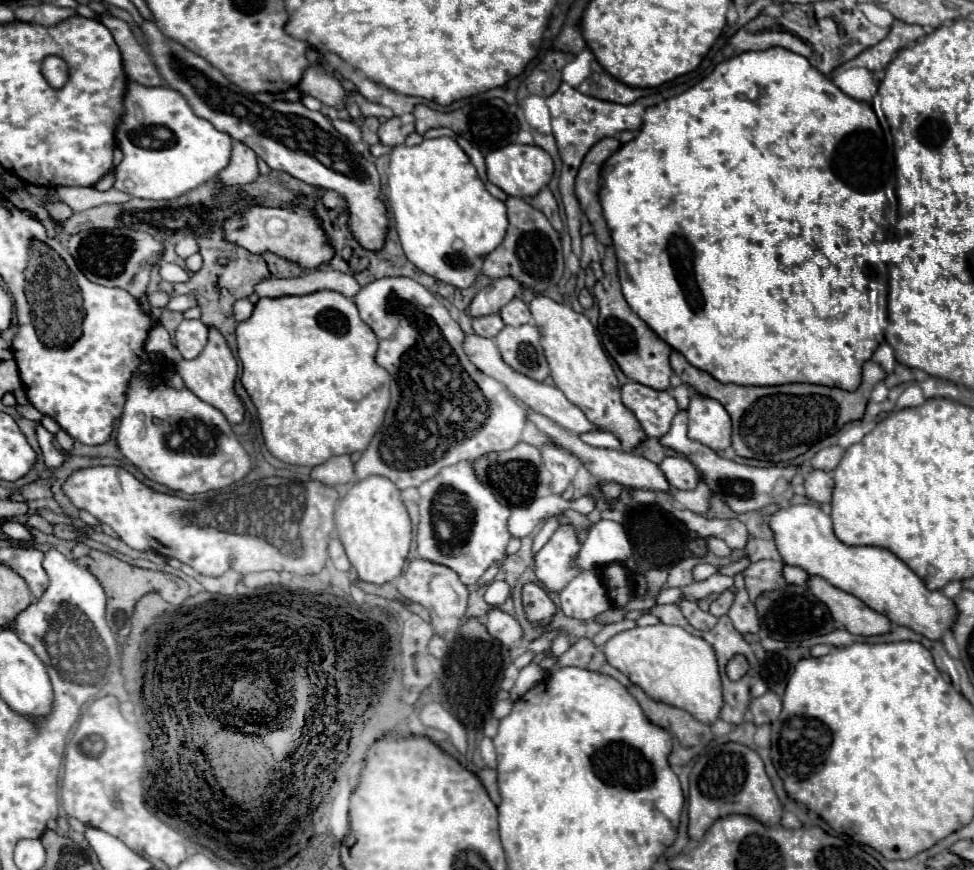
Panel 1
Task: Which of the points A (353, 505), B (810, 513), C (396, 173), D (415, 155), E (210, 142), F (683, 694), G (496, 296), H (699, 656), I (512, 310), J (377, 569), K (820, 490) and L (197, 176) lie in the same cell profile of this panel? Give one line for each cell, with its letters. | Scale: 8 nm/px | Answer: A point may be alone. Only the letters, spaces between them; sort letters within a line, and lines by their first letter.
A J
B
C D
E L
F H
G
I
K

